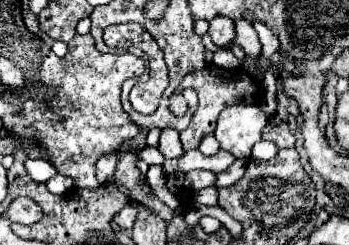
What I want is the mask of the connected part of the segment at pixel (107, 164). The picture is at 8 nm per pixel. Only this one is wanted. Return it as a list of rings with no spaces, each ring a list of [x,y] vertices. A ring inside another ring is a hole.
[[[103,155],[103,157],[97,161],[97,181],[99,181],[99,183],[113,181],[115,165],[117,165],[117,157],[115,157],[115,155]]]

